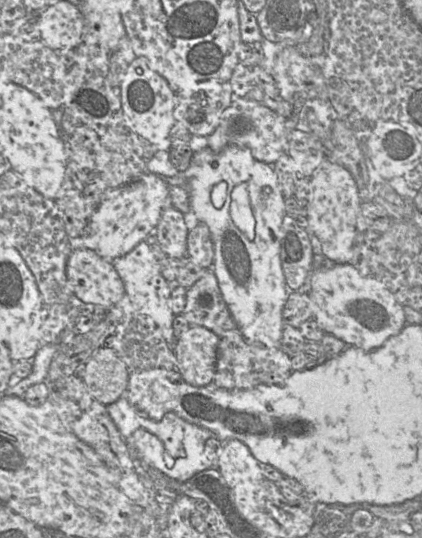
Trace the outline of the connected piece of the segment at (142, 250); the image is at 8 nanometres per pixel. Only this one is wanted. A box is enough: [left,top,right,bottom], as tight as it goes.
[111,241,177,350]

